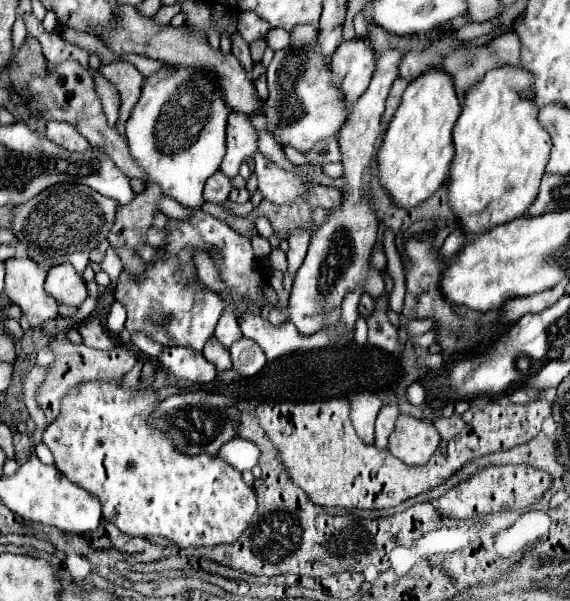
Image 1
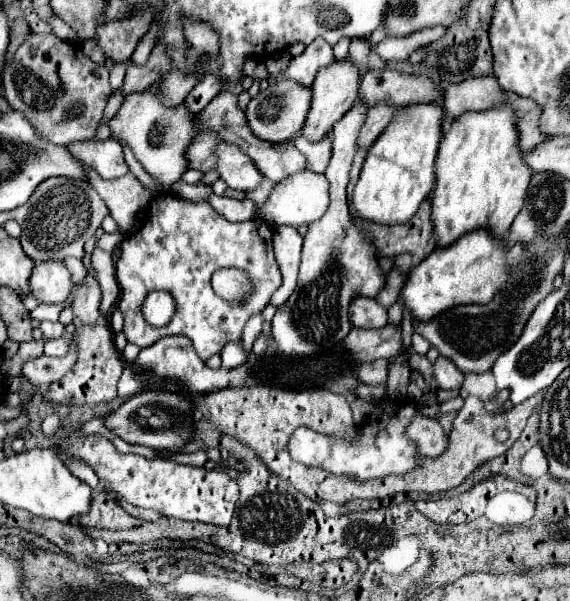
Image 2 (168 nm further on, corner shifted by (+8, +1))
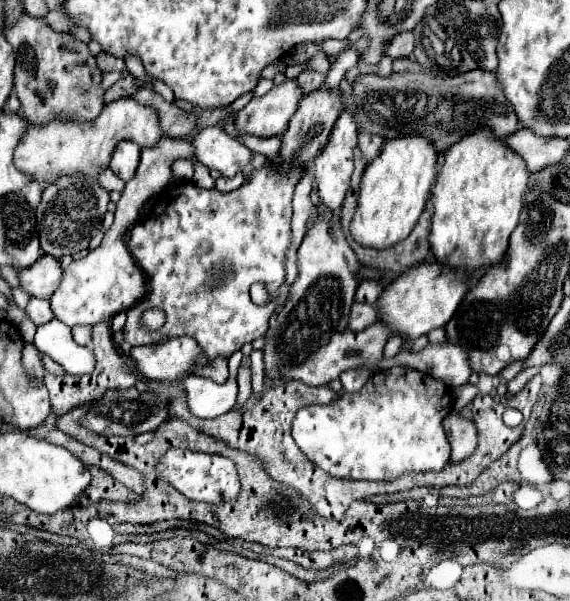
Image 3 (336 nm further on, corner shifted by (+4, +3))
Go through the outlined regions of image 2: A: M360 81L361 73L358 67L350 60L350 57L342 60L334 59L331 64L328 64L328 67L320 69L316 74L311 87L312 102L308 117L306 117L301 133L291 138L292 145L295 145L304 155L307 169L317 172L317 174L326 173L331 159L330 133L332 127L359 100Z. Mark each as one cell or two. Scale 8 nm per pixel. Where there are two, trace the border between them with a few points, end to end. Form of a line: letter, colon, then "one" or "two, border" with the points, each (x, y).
A: two, border (301, 134), (306, 135), (312, 140), (320, 139), (326, 134), (329, 135)

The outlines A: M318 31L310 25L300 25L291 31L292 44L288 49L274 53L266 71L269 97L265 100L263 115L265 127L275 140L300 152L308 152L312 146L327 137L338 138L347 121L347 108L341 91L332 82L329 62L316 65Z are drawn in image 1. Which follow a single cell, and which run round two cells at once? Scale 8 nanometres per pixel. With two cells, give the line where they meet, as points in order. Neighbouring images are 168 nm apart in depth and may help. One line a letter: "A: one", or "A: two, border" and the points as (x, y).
A: one

